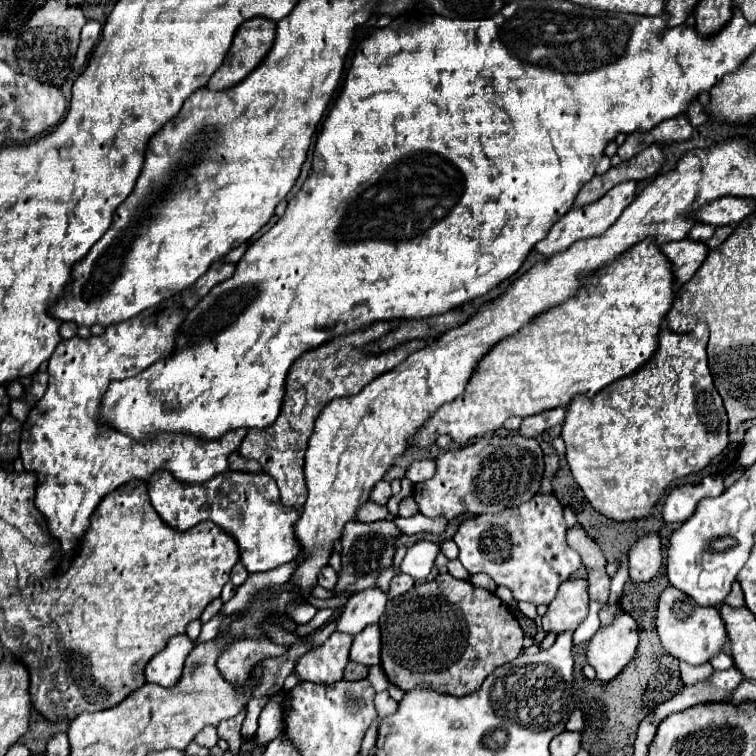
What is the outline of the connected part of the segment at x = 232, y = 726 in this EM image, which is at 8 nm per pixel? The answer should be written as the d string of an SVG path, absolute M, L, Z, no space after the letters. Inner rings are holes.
M245 708L237 714L237 716L233 716L233 718L229 718L229 720L225 720L225 722L221 722L219 726L217 726L217 730L219 730L219 736L221 738L225 738L227 742L229 742L229 750L239 750L241 748L241 724L243 724L243 720L245 720Z

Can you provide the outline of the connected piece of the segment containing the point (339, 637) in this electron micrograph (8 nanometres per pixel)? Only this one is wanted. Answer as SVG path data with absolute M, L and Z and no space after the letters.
M333 632L321 646L311 648L295 664L299 680L313 684L335 684L343 678L343 668L349 662L353 636Z

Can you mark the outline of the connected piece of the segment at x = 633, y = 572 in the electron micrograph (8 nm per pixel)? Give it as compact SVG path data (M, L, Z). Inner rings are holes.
M645 534L629 550L629 576L635 582L649 582L661 568L661 544L657 534Z

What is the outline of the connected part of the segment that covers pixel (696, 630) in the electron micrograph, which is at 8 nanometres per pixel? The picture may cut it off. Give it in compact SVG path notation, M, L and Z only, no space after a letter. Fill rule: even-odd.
M667 586L659 596L657 634L665 650L677 660L683 660L687 664L707 662L713 654L723 650L723 644L727 640L727 630L719 610L713 606L699 606L695 600L691 600L687 594L683 594L673 586Z

